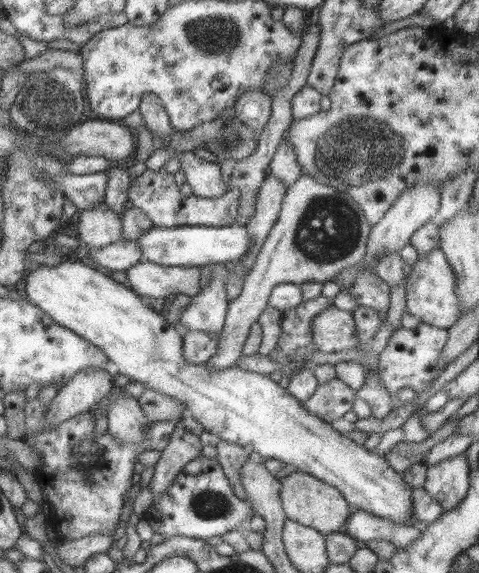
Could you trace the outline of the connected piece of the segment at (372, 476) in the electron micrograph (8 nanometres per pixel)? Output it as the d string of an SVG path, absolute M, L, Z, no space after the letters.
M63 259L57 266L39 265L29 271L25 276L25 294L26 300L40 308L53 322L72 330L99 348L109 362L117 366L119 374L128 376L131 382L140 382L147 390L157 390L169 398L180 400L204 430L216 434L220 440L238 444L260 459L274 458L292 464L297 470L336 488L352 509L361 509L400 525L419 527L410 518L411 488L402 481L401 473L393 471L383 457L370 453L345 434L332 429L329 422L323 422L318 416L307 412L301 402L289 395L286 389L279 388L268 375L247 372L234 365L225 370L212 370L204 363L185 362L182 357L182 338L173 323L167 323L165 316L147 307L141 296L127 285L115 282L85 264Z

